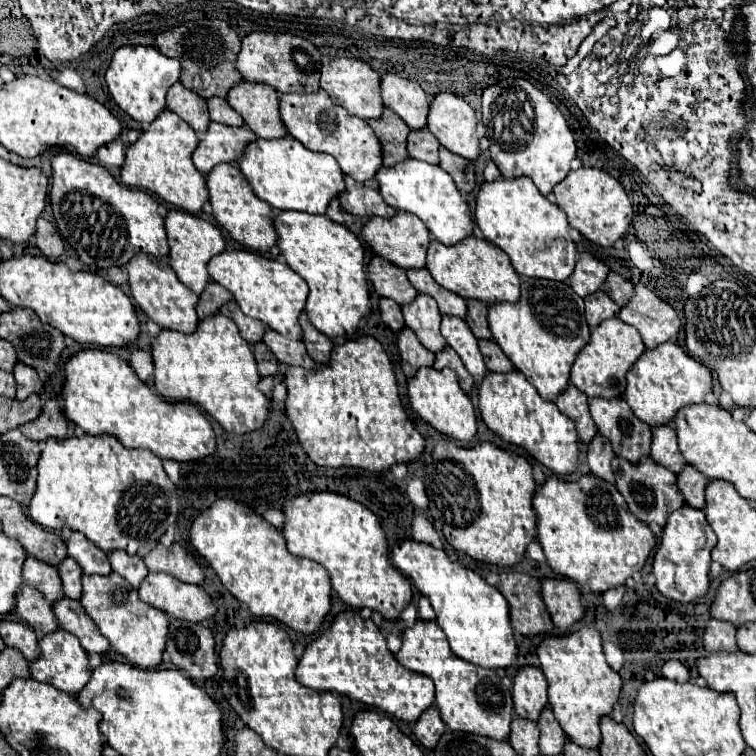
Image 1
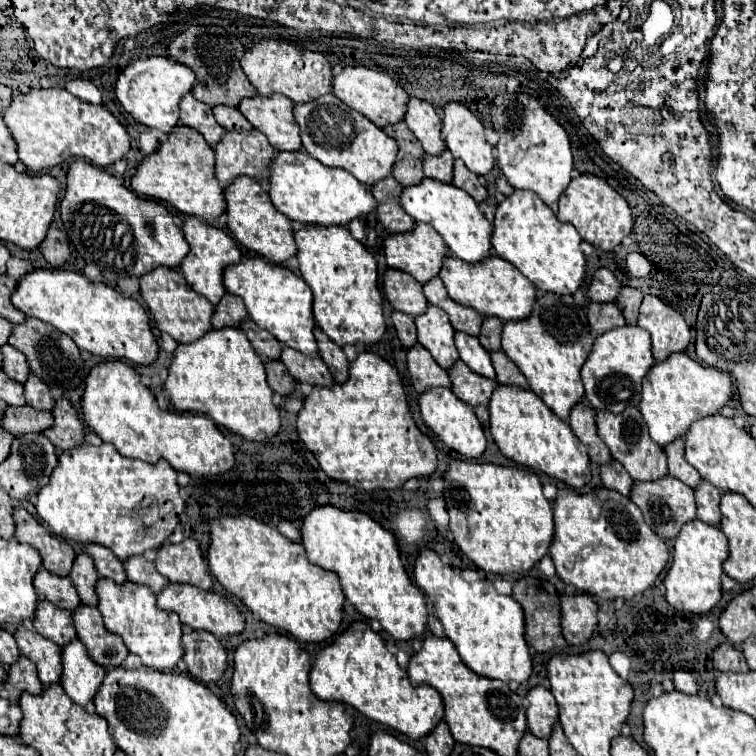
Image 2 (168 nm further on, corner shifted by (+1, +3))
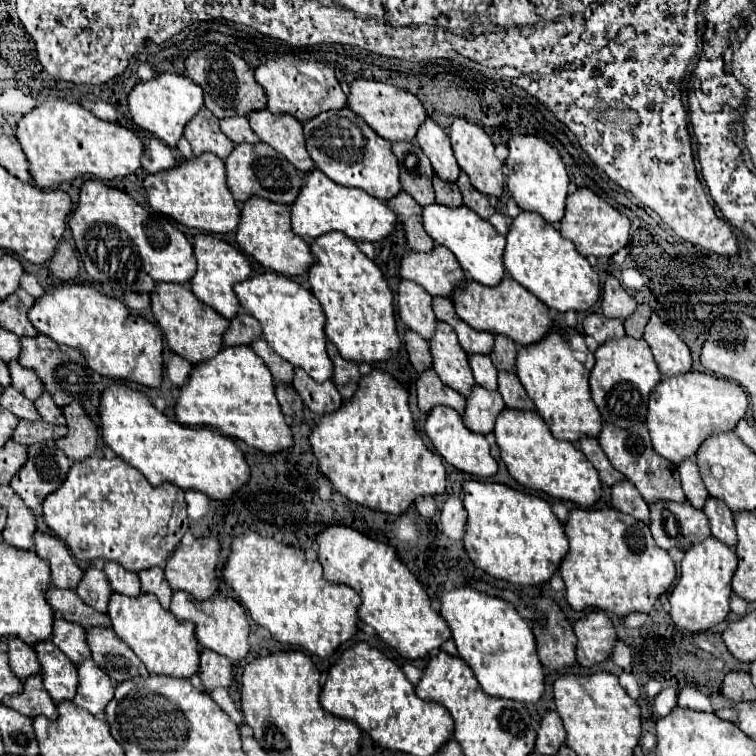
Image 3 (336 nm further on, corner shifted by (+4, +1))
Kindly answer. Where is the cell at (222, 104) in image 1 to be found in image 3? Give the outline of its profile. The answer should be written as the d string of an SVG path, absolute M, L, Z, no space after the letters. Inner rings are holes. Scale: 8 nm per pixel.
M241 116L239 118L225 118L225 120L221 120L221 130L235 144L241 144L241 142L257 144L259 142L259 138L253 134L253 130L249 126L249 120L241 118Z

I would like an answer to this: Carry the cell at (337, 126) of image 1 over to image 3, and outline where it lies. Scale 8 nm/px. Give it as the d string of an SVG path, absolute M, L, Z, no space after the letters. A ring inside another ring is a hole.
M349 108L331 110L329 114L315 116L311 122L303 124L303 132L307 152L311 154L315 166L333 182L341 186L361 188L383 202L395 198L401 192L399 164L395 154L391 152L391 144Z

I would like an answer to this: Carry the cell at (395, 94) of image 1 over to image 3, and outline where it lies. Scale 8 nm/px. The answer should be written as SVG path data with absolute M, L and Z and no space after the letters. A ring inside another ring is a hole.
M431 118L419 128L417 144L421 146L423 154L431 160L433 170L435 170L435 174L439 178L443 178L445 182L457 182L461 170L459 170L459 166L455 162L449 136Z

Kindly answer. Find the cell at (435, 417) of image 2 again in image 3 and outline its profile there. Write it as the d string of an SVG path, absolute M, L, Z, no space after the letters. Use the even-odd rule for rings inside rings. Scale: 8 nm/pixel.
M435 406L435 410L431 410L431 414L427 416L425 422L425 432L429 436L429 440L433 442L437 454L449 462L453 468L457 468L459 472L477 476L477 478L489 478L497 474L497 462L491 456L491 448L485 440L485 436L481 434L471 434L471 430L467 430L463 426L463 420L459 414L455 414L455 410L447 408L447 406Z

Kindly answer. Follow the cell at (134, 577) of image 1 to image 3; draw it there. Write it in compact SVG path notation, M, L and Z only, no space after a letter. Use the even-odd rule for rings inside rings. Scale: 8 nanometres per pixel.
M163 568L143 570L143 574L139 574L139 576L141 576L143 590L145 590L145 592L149 592L149 594L155 594L155 596L161 600L161 606L163 606L165 610L169 610L173 590L171 590L171 586L169 586L169 584L167 584L167 580L165 580Z

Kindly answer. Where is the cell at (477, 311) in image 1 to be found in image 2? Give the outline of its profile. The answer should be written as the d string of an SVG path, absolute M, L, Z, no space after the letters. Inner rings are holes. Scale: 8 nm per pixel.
M484 318L482 326L480 326L478 340L488 352L500 350L500 330L502 330L502 320L498 320L498 318Z

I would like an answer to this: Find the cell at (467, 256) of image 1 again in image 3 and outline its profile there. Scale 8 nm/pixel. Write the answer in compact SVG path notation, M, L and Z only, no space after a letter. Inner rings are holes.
M503 278L503 282L495 288L483 288L483 284L469 280L463 290L455 292L455 310L461 320L465 320L471 328L479 332L489 332L493 336L501 334L511 338L519 346L531 346L541 342L551 330L551 314L547 306L539 302L529 290L519 286L513 278Z

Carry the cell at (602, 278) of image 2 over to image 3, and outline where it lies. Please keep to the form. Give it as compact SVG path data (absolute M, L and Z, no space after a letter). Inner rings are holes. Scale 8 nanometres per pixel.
M607 278L605 288L603 288L601 310L603 310L603 314L605 314L607 318L627 320L627 318L637 310L637 302L635 302L635 298L619 284L617 278Z

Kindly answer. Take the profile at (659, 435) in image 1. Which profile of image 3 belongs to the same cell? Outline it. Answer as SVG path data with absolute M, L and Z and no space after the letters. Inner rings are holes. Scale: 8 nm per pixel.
M695 460L683 462L683 466L679 466L677 470L681 474L681 484L683 484L687 500L691 502L693 508L703 510L703 506L705 506L705 502L709 498L709 492L705 488L703 480L701 480L701 474L699 474L699 468L697 468Z

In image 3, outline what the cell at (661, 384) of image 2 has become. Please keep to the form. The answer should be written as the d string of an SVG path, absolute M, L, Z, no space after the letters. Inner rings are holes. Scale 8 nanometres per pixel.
M683 374L679 378L665 378L649 398L647 428L653 448L671 464L681 464L695 456L703 440L719 432L731 432L749 408L747 392L731 380L721 380L709 374Z

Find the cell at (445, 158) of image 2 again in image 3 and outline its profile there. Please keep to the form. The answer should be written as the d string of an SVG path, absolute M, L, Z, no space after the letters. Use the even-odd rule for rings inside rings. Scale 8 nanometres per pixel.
M433 176L433 188L435 188L435 196L437 196L439 204L443 204L443 206L463 206L461 192L455 184L443 182L439 176Z

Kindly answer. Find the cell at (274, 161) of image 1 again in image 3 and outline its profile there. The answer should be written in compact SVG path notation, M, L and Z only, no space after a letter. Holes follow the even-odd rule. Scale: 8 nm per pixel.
M313 170L305 174L305 184L291 206L291 222L295 228L295 234L301 238L315 240L327 232L343 232L351 240L367 240L367 242L379 242L395 232L397 226L397 214L377 198L371 198L365 190L359 188L345 188L335 182L331 182L321 170Z

